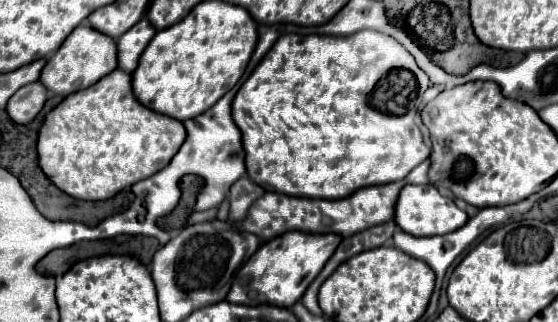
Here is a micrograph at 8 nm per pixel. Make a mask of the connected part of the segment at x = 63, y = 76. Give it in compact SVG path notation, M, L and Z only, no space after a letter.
M80 24L72 30L72 34L62 42L62 46L54 52L48 60L46 68L42 70L40 82L52 92L60 96L68 96L76 90L84 90L90 84L98 82L102 76L110 74L116 68L116 42L100 32L94 32L90 26Z

